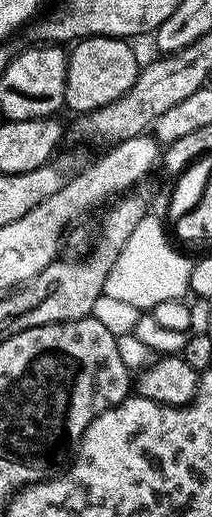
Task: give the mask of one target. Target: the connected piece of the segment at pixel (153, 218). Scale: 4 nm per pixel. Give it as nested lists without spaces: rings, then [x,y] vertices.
[[[147,213],[139,225],[127,237],[127,245],[115,257],[111,273],[107,273],[105,295],[112,299],[127,301],[140,309],[152,309],[159,301],[185,299],[190,294],[189,282],[194,260],[188,259],[181,251],[176,251],[165,236],[165,227],[161,219],[153,213]]]

